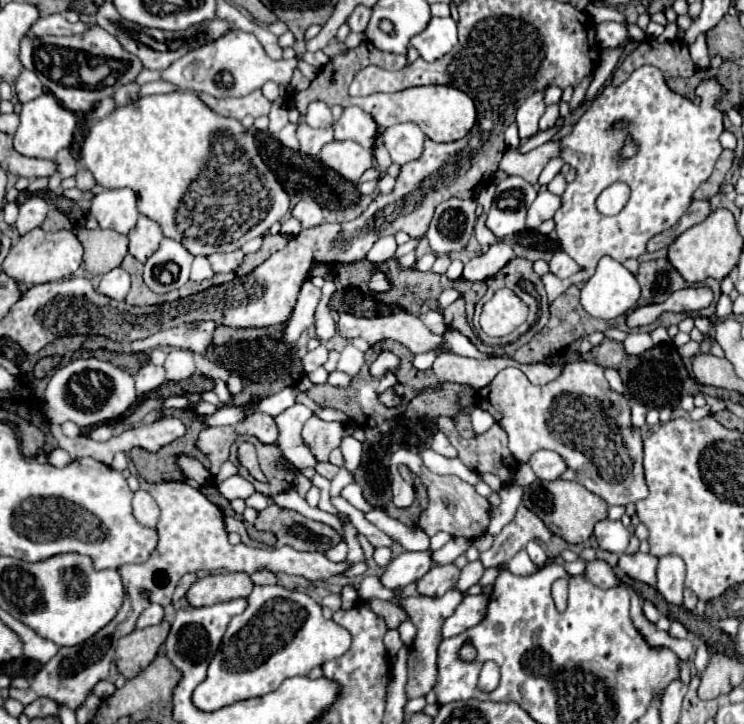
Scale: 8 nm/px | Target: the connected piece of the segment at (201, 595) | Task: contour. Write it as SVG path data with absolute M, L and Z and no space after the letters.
M225 572L209 574L199 578L187 592L191 606L213 606L217 602L227 602L235 598L247 598L253 590L253 582L247 572Z

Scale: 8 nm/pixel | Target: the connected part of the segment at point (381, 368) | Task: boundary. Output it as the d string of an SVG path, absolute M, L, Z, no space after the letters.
M381 352L379 358L371 364L371 376L381 376L399 366L399 358L391 352Z

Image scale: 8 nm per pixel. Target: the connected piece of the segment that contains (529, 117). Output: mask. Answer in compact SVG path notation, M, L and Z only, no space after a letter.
M535 92L525 100L525 104L517 110L517 128L519 128L519 138L527 140L539 132L537 122L541 114L545 112L543 104L543 92Z

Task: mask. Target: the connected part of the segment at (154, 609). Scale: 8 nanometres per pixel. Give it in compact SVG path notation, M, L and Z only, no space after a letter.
M151 604L137 620L137 628L147 628L153 624L159 624L163 620L163 606L159 604Z

